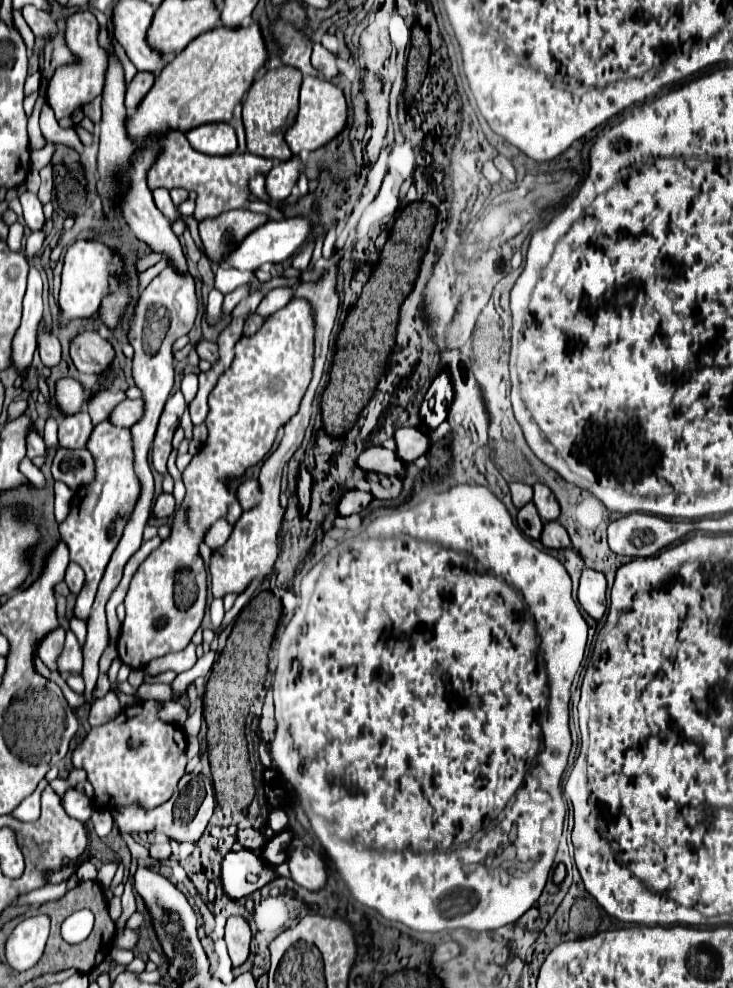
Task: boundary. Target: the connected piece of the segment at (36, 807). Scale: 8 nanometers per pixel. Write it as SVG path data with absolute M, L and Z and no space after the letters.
M42 780L40 786L38 786L28 798L24 798L24 800L18 804L18 808L12 810L10 816L14 816L16 820L22 820L22 822L38 820L38 816L40 816L40 794L42 794L42 788L44 788L44 786L46 786L46 782Z

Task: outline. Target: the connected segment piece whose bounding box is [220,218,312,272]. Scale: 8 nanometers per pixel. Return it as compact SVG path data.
M286 218L286 220L280 220L280 222L268 220L266 224L262 224L254 232L250 232L234 250L230 250L220 260L220 266L254 272L266 262L272 262L272 264L274 262L284 262L286 258L298 254L298 250L304 246L304 242L310 238L310 234L312 234L312 222L306 220L306 218Z

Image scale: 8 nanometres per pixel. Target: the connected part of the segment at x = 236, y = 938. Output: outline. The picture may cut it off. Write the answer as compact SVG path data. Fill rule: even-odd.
M232 916L226 922L226 934L224 934L228 954L232 960L232 966L240 966L246 962L250 952L250 926L242 916Z

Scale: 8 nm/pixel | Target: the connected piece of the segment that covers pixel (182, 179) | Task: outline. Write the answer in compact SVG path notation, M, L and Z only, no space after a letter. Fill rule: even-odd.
M170 130L166 136L166 144L162 154L158 156L156 164L148 172L148 186L150 190L154 188L186 188L194 190L198 194L196 198L196 220L212 218L218 216L220 212L234 210L234 208L244 208L250 192L248 192L248 180L250 176L258 172L270 170L272 164L270 159L265 159L249 152L234 153L232 156L206 156L196 152L186 136L178 130Z

